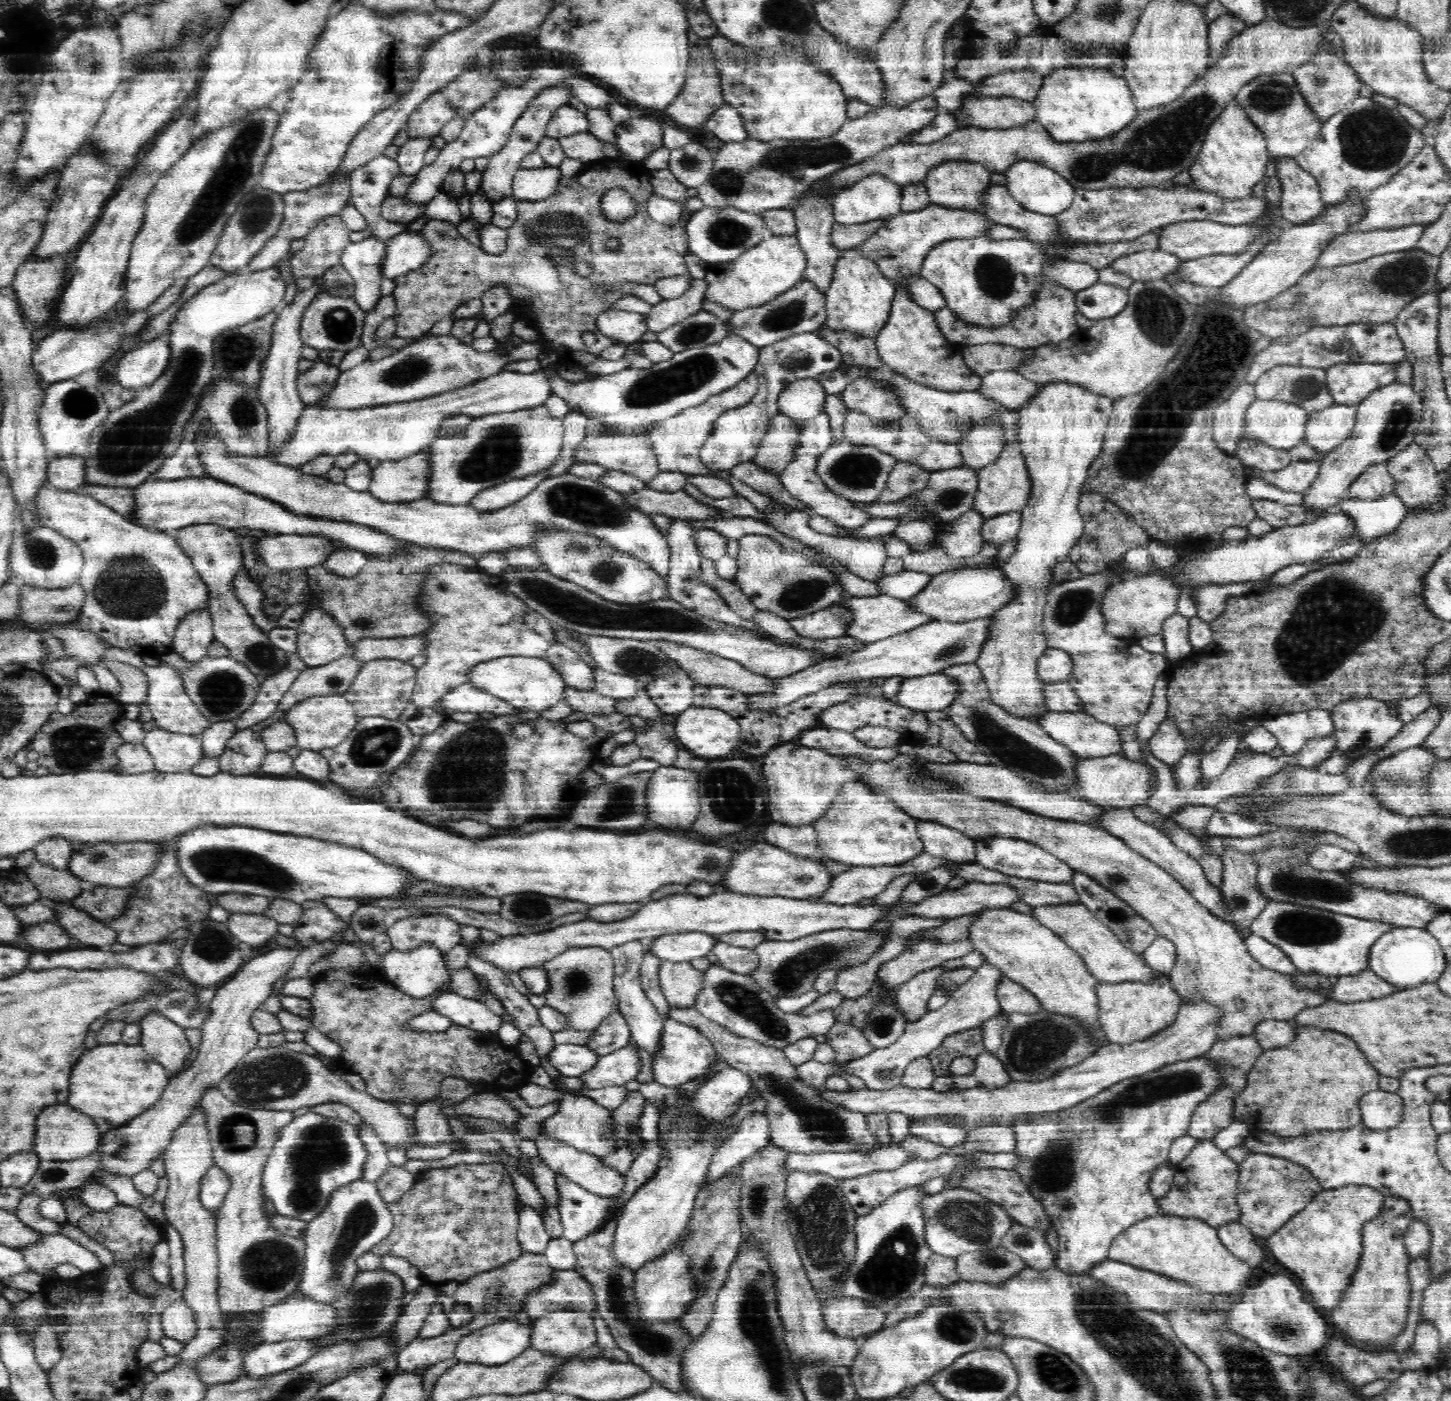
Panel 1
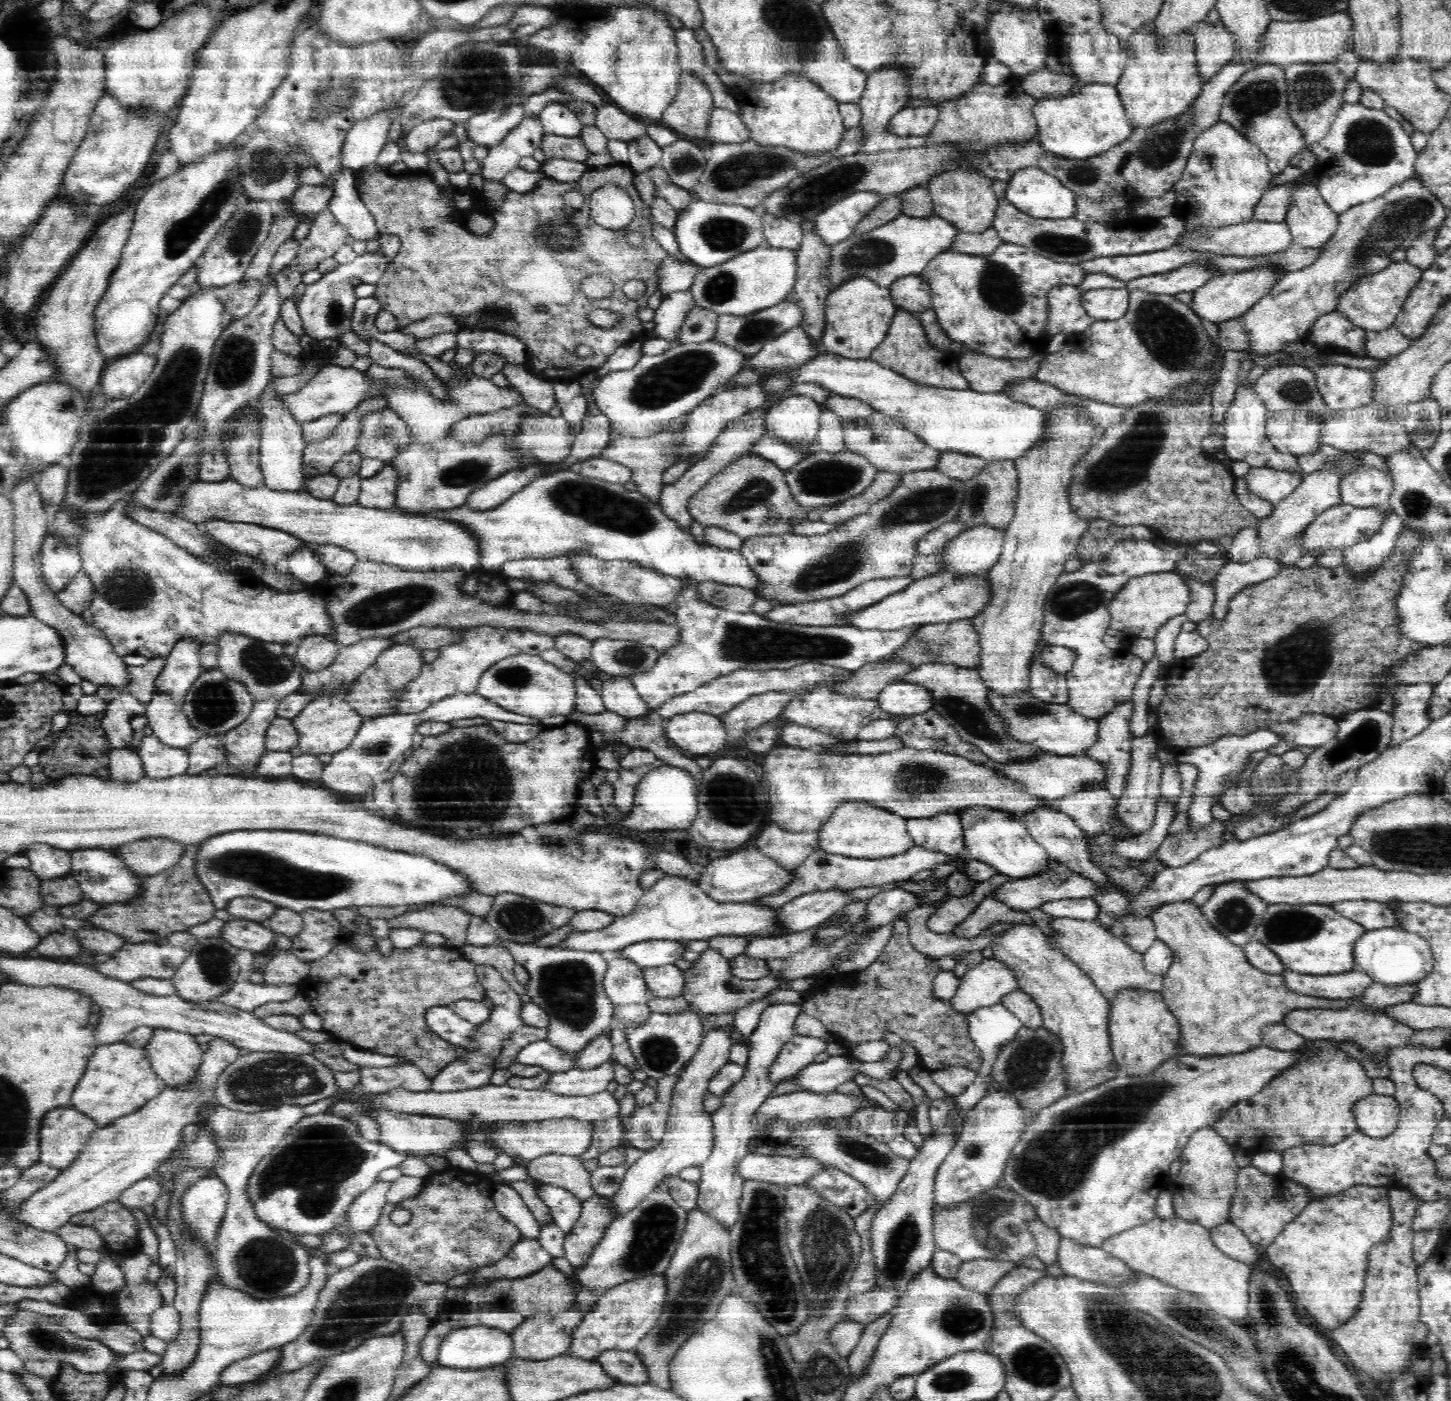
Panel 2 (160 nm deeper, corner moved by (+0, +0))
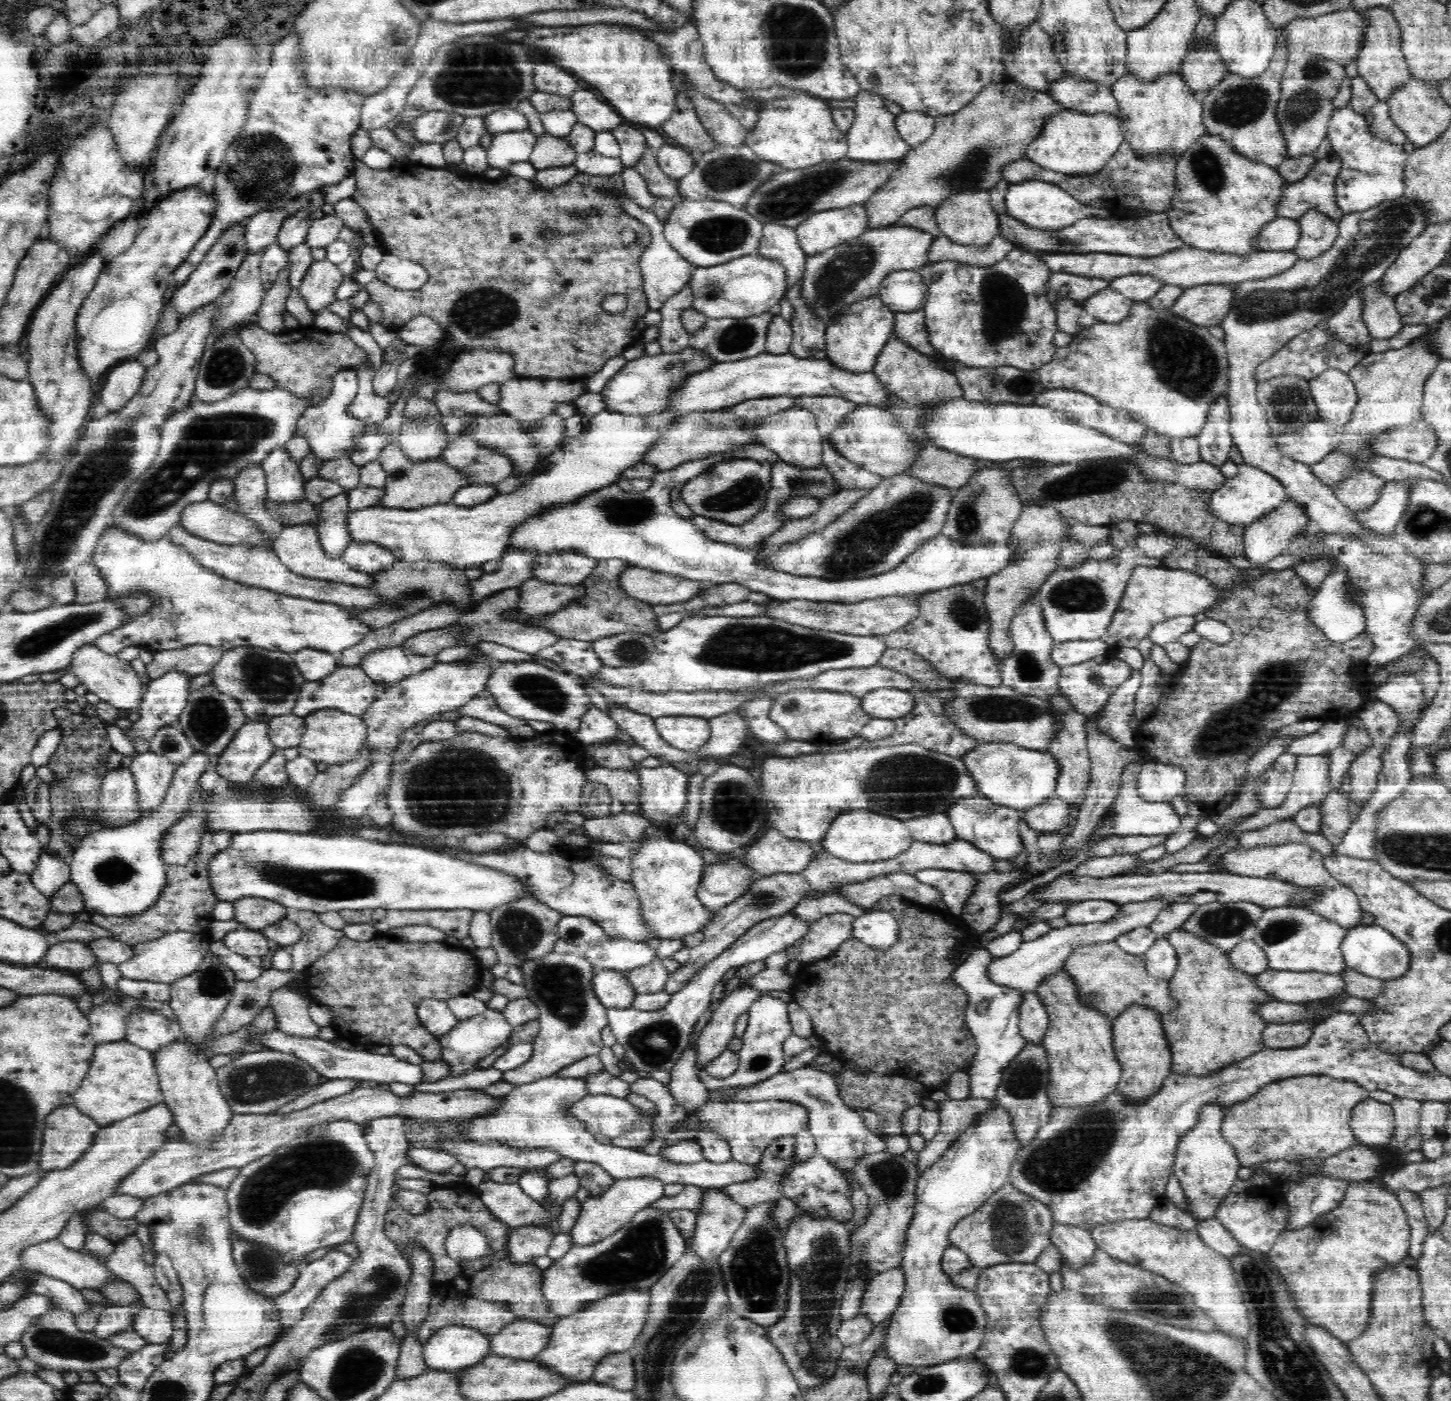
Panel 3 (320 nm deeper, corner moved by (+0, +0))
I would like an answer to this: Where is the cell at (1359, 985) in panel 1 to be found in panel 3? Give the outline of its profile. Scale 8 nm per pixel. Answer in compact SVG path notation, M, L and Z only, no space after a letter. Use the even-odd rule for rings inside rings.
M1269 968L1256 975L1256 981L1262 989L1266 989L1281 1002L1304 1004L1345 993L1345 982L1341 973L1296 972Z

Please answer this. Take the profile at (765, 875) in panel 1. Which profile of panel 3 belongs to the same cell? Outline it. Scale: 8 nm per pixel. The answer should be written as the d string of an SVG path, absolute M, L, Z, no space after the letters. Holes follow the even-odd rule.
M740 854L734 859L710 864L701 875L698 899L703 906L716 912L748 892L755 875L756 871L740 859Z

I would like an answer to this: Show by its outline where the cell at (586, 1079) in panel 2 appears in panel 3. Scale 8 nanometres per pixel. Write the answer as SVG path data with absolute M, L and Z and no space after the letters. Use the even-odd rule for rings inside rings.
M552 1076L540 1078L537 1082L517 1086L504 1095L497 1107L489 1114L473 1119L422 1120L407 1119L405 1130L410 1142L409 1146L416 1149L434 1149L438 1140L445 1136L463 1134L477 1142L494 1142L501 1140L503 1144L511 1144L516 1148L555 1148L561 1157L573 1158L576 1161L595 1162L615 1179L632 1178L633 1175L654 1175L662 1179L663 1184L672 1182L693 1184L706 1188L719 1188L731 1184L752 1180L759 1173L757 1164L742 1164L735 1160L725 1163L713 1163L705 1158L700 1162L690 1164L669 1164L659 1155L645 1154L643 1151L630 1148L618 1148L612 1144L601 1144L596 1136L590 1134L582 1122L570 1120L567 1107L582 1100L587 1095L589 1080L586 1078L571 1078Z

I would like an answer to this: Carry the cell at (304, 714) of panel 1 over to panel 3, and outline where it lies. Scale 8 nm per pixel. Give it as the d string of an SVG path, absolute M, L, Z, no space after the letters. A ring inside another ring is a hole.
M321 707L304 717L304 730L301 734L299 754L314 762L328 765L346 764L358 756L358 750L367 742L367 726L360 715L348 714L347 711Z

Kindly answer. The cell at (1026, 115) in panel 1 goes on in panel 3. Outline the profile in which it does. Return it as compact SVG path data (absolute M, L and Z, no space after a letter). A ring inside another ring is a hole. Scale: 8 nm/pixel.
M1001 81L986 86L976 94L977 96L972 102L966 107L962 107L960 111L935 118L936 123L930 138L912 147L906 156L903 156L901 169L883 189L874 193L864 204L868 211L870 228L884 227L895 223L907 210L918 206L938 207L950 193L980 190L980 188L989 192L1003 180L1004 166L1025 156L1027 146L1040 136L1046 116L1062 110L1061 105L1049 97L1048 92L1028 89L1028 87L1012 81Z

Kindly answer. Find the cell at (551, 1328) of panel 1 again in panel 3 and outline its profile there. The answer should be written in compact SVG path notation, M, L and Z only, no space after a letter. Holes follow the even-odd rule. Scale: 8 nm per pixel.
M516 1319L510 1325L506 1325L498 1334L492 1335L492 1354L496 1356L510 1356L516 1359L532 1361L536 1356L546 1350L550 1344L551 1334L554 1332L554 1324L540 1323L528 1319Z

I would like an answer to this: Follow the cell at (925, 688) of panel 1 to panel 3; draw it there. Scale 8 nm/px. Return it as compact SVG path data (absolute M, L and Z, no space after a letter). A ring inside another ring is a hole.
M896 687L877 688L862 697L862 709L871 718L896 719L906 716L913 709L913 696Z

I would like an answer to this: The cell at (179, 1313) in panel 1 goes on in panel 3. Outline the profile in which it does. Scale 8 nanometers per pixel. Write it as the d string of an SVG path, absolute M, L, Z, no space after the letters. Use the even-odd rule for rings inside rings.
M142 1307L131 1324L144 1340L152 1344L169 1342L173 1335L173 1319L169 1311Z

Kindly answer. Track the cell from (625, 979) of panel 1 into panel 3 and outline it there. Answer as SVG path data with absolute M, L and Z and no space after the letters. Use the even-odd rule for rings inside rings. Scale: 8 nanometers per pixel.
M597 969L591 983L602 1005L616 1010L632 1008L637 992L628 980L627 971Z

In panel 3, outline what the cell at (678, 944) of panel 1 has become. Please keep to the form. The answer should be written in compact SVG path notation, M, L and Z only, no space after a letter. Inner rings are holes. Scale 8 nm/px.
M606 939L598 944L590 944L583 957L591 962L594 970L631 971L658 960L658 949L655 944L644 941Z

